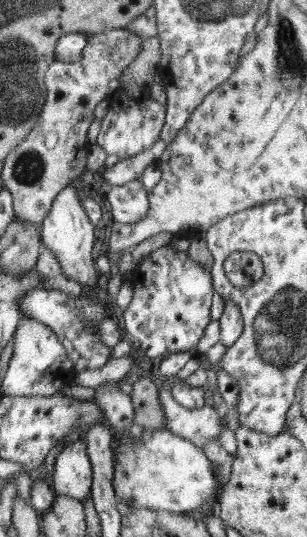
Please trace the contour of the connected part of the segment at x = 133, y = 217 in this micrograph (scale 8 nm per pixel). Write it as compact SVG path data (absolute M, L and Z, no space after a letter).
M141 177L125 185L107 187L105 194L111 206L112 219L115 222L137 223L147 215L150 203Z

